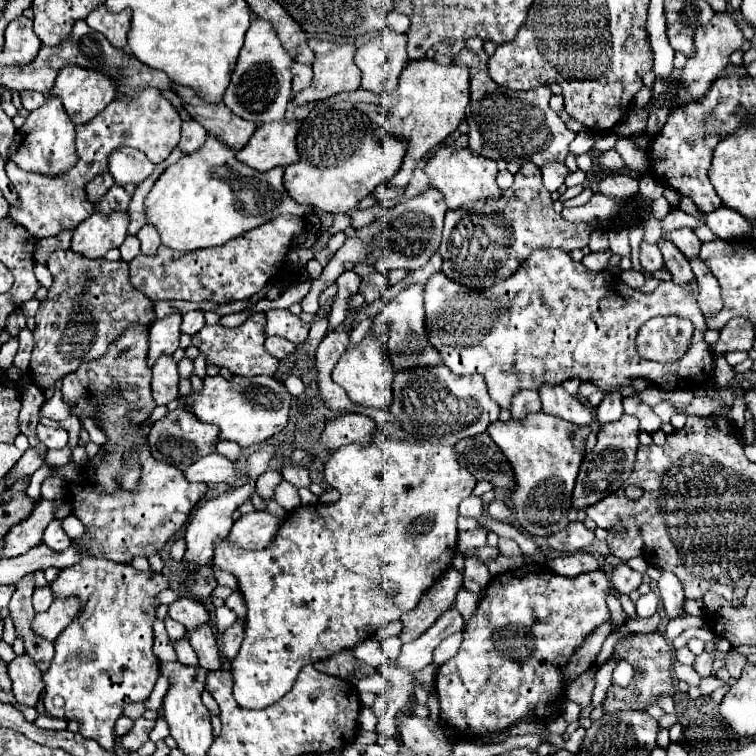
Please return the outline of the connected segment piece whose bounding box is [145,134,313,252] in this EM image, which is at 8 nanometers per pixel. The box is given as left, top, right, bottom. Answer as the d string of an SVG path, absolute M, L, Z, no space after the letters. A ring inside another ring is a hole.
M207 134L207 142L193 154L185 154L177 164L169 166L151 192L145 198L145 210L147 210L147 222L153 224L159 234L161 242L165 246L171 246L173 250L189 252L197 248L209 248L225 244L227 240L241 236L281 214L293 214L293 216L311 216L313 208L295 202L289 192L283 186L283 168L275 166L267 172L257 172L249 168L247 164L239 162L235 158L235 150L231 150L225 142L215 138L213 134Z

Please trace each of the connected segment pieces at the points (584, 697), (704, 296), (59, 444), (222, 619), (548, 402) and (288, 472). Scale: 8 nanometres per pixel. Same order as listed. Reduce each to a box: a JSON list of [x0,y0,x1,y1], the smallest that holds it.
[[565,672,595,708],[691,256,723,316],[37,424,67,448],[215,606,237,632],[541,386,593,426],[283,464,311,488]]

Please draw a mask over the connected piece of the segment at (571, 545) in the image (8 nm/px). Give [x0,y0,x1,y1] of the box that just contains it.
[547,522,595,554]

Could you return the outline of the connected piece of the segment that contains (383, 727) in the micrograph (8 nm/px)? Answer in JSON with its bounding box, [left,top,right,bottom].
[371,660,413,736]

